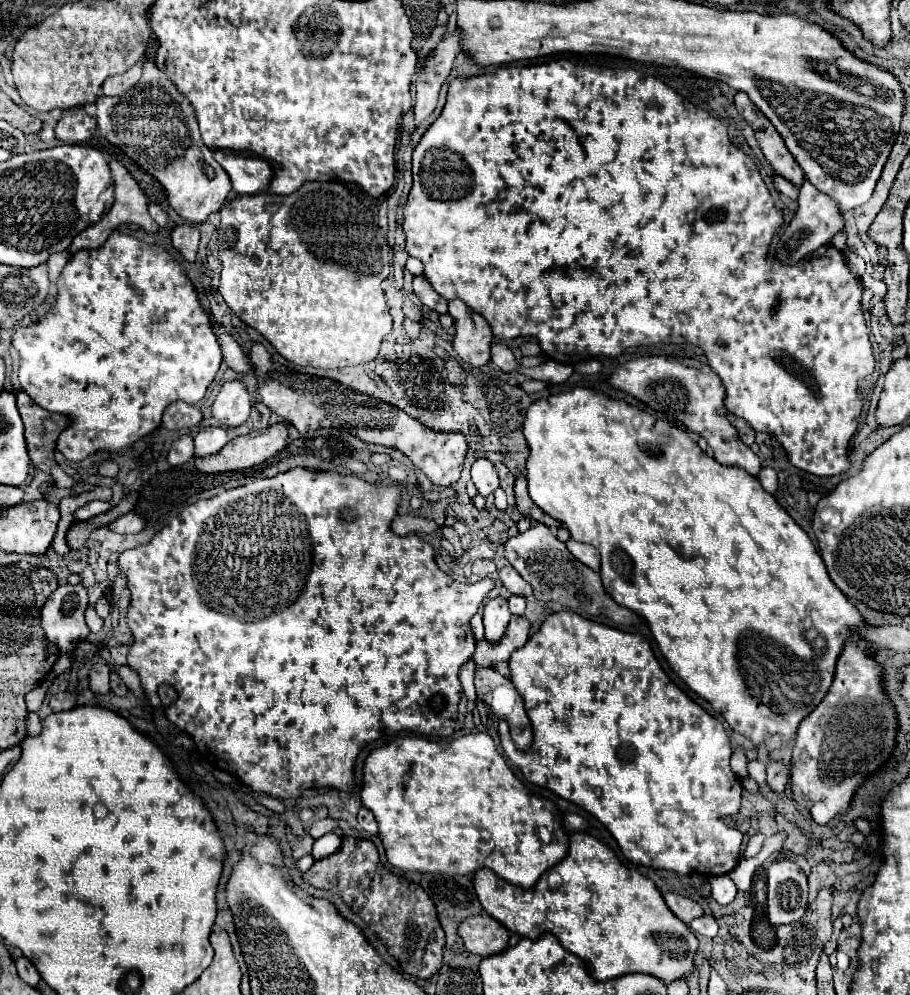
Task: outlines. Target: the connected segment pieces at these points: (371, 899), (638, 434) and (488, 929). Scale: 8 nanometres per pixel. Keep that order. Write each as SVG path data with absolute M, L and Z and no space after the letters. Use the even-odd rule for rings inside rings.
M343 837L341 849L325 859L315 861L313 867L303 873L303 881L341 895L341 899L365 923L369 923L377 939L387 949L395 949L395 959L405 973L419 979L429 979L441 969L445 933L439 925L433 901L417 883L389 873L381 865L377 847L371 841Z
M575 387L565 393L549 395L549 399L533 401L525 415L523 437L529 445L527 483L533 503L537 503L537 507L547 515L553 515L553 519L561 521L575 541L591 543L593 547L597 547L597 551L601 553L601 581L607 593L619 605L633 609L643 619L647 619L663 657L669 661L671 669L689 685L689 689L707 699L723 715L729 727L749 737L753 745L761 745L763 739L773 733L781 737L795 737L803 717L807 717L825 697L833 681L839 651L843 649L845 639L851 637L851 627L863 625L863 617L829 579L825 563L811 543L809 535L787 515L783 507L779 507L775 497L769 495L761 487L761 483L745 473L741 467L721 465L705 451L701 451L699 445L691 441L685 429L679 429L665 419L653 419L653 415L625 403L623 399L611 399L605 393L587 387ZM815 637L823 637L827 641L827 647L823 651L813 649Z
M487 913L467 917L461 921L457 933L465 943L465 949L481 957L501 953L509 941L509 931Z

